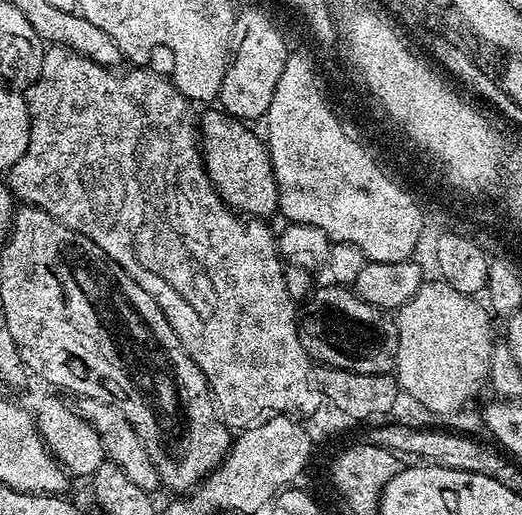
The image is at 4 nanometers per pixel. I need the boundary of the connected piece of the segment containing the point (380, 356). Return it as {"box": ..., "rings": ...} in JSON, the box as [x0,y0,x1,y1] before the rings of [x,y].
{"box":[298,285,398,375],"rings":[[[322,285],[301,308],[298,335],[311,360],[365,375],[388,375],[398,361],[398,325],[393,314],[368,305],[349,286]]]}

